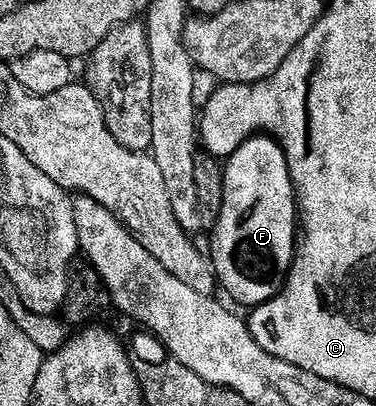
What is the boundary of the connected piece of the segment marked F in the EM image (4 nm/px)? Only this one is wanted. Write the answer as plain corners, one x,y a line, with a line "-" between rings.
259,133
244,141
236,153
225,160
223,170
224,199
218,223
215,225
212,270
220,287
242,303
257,305
275,299
286,283
290,266
294,264
296,228
300,223
300,207
296,202
294,182
288,161
277,139

